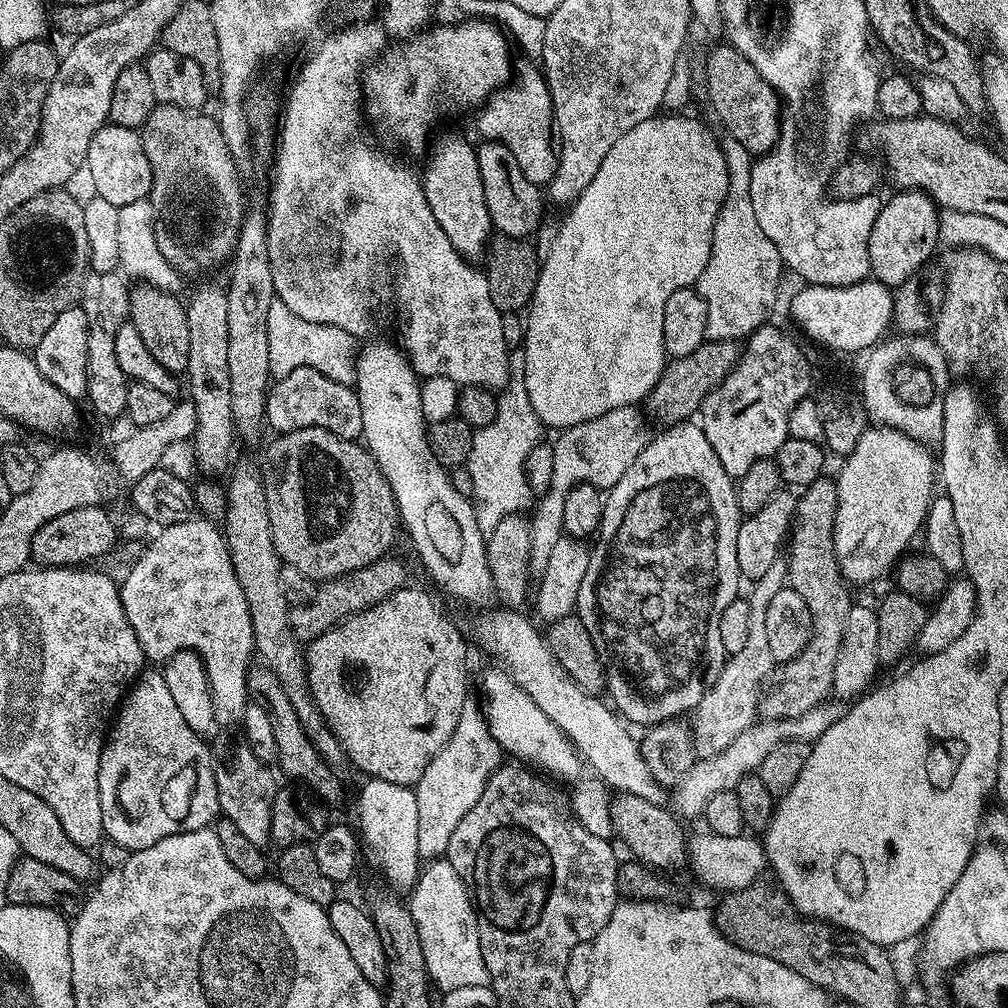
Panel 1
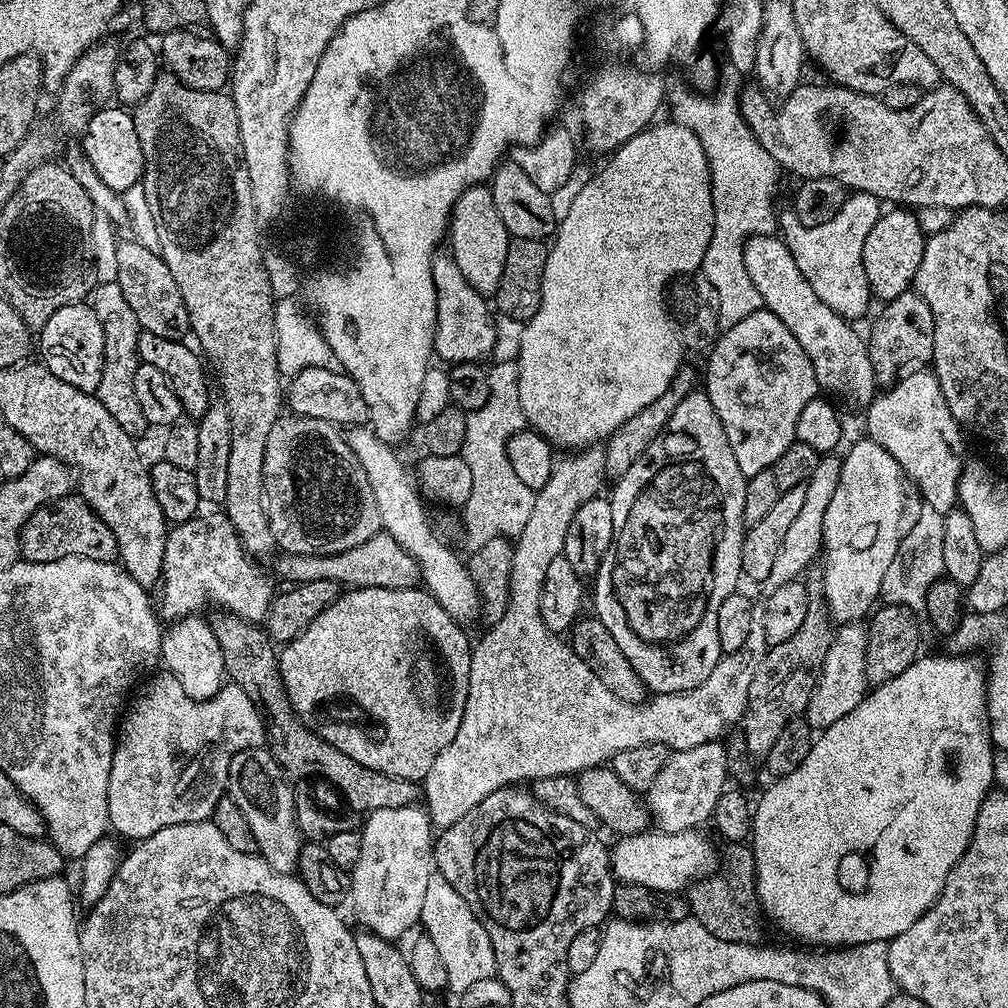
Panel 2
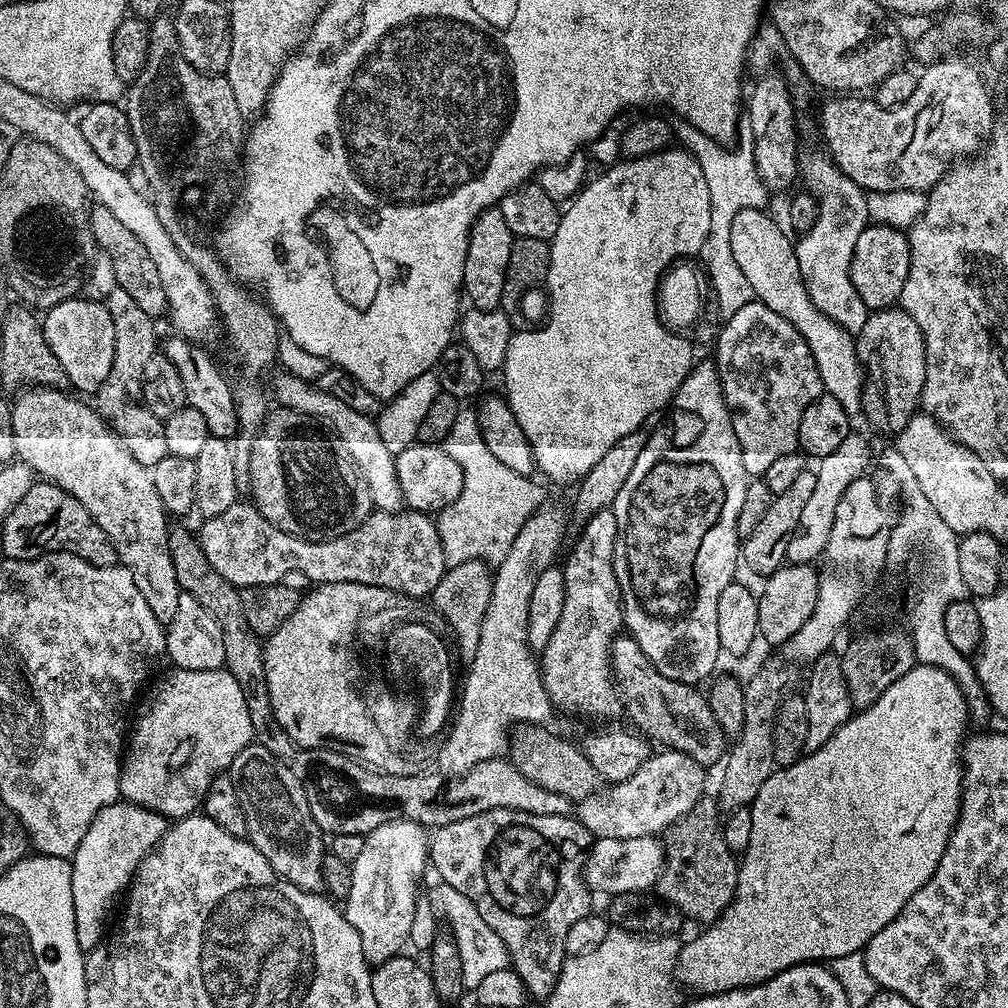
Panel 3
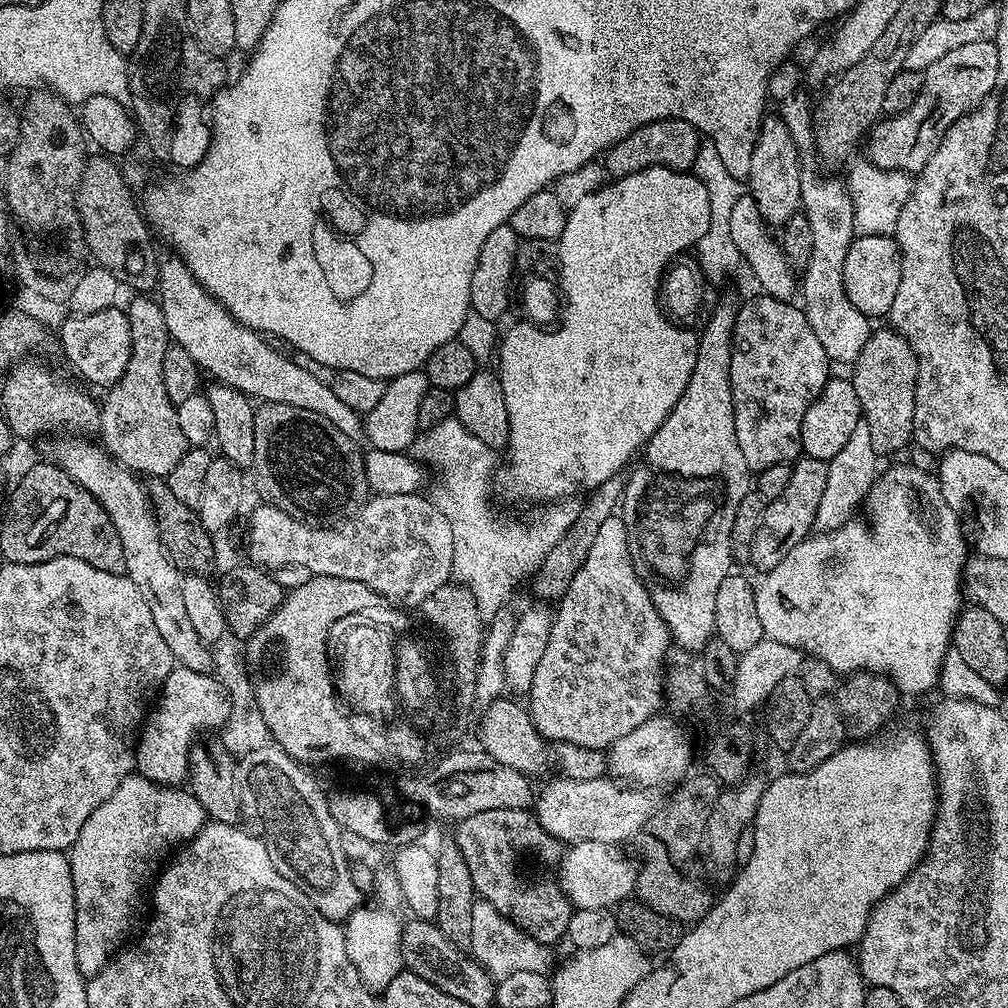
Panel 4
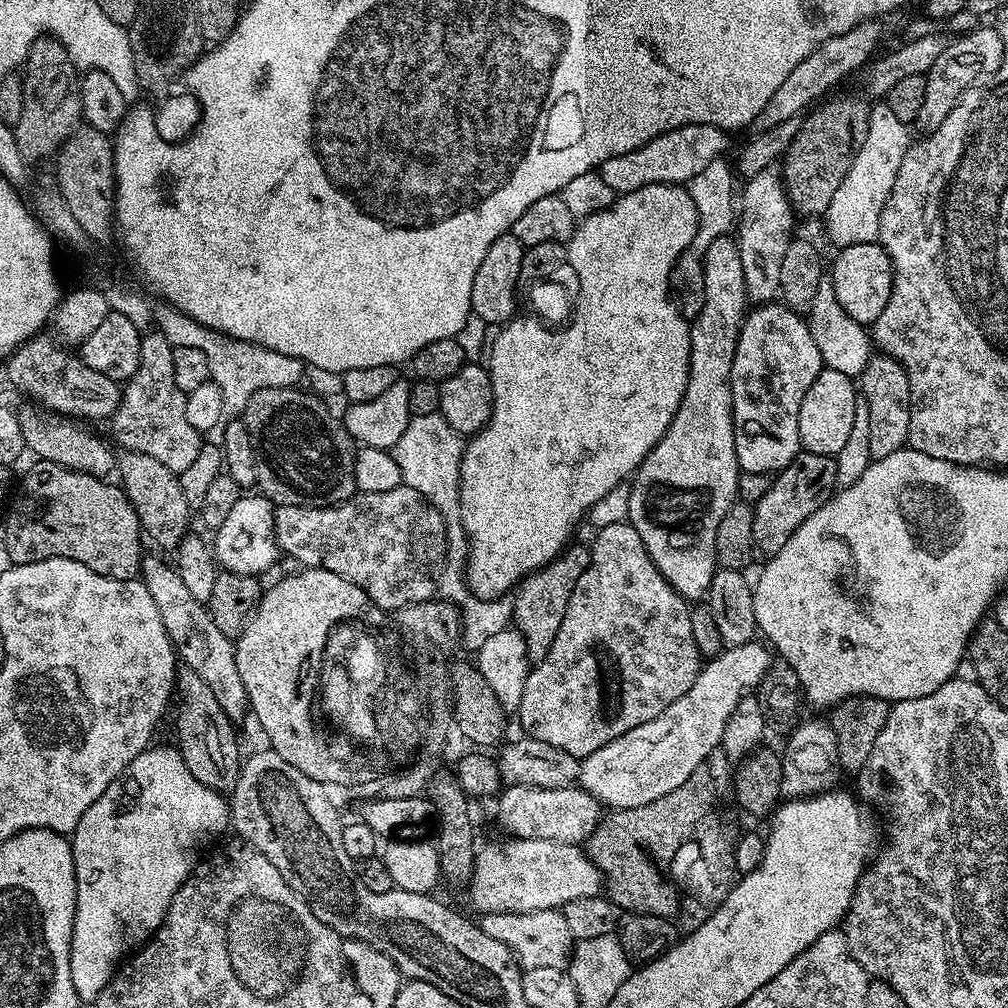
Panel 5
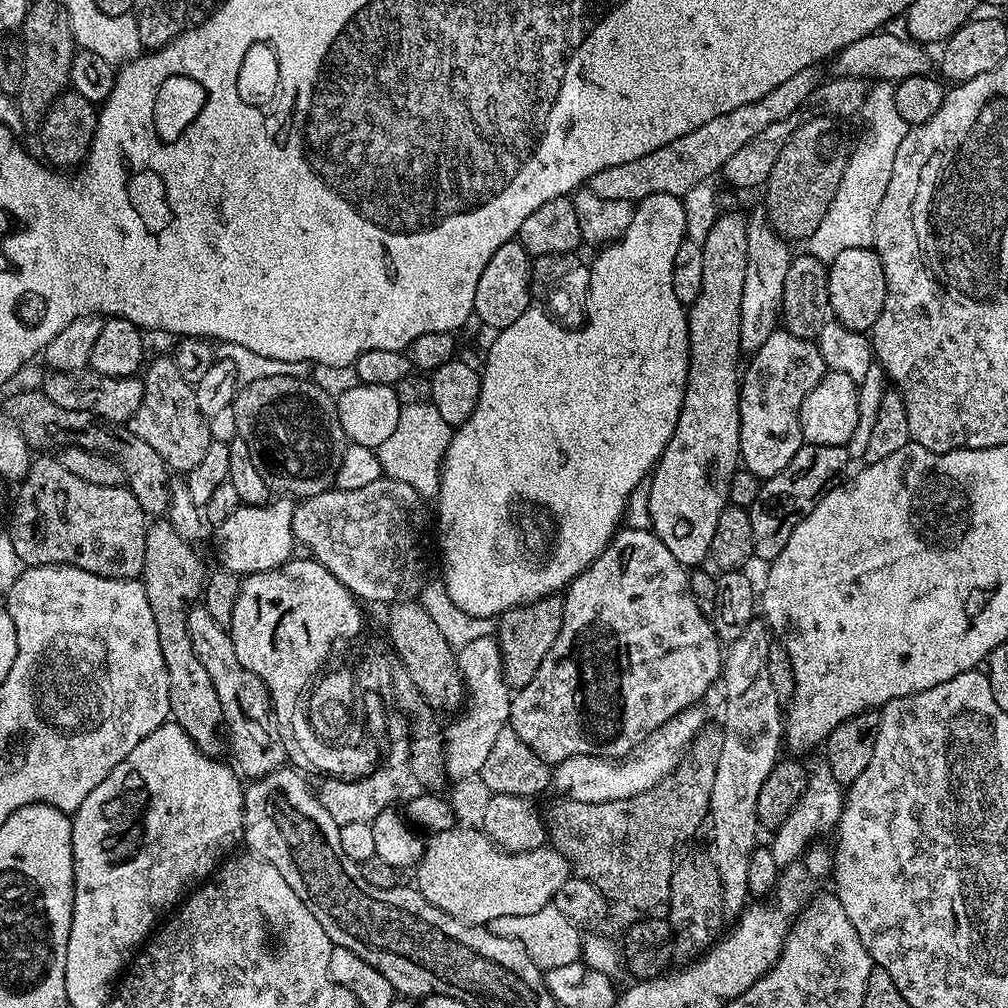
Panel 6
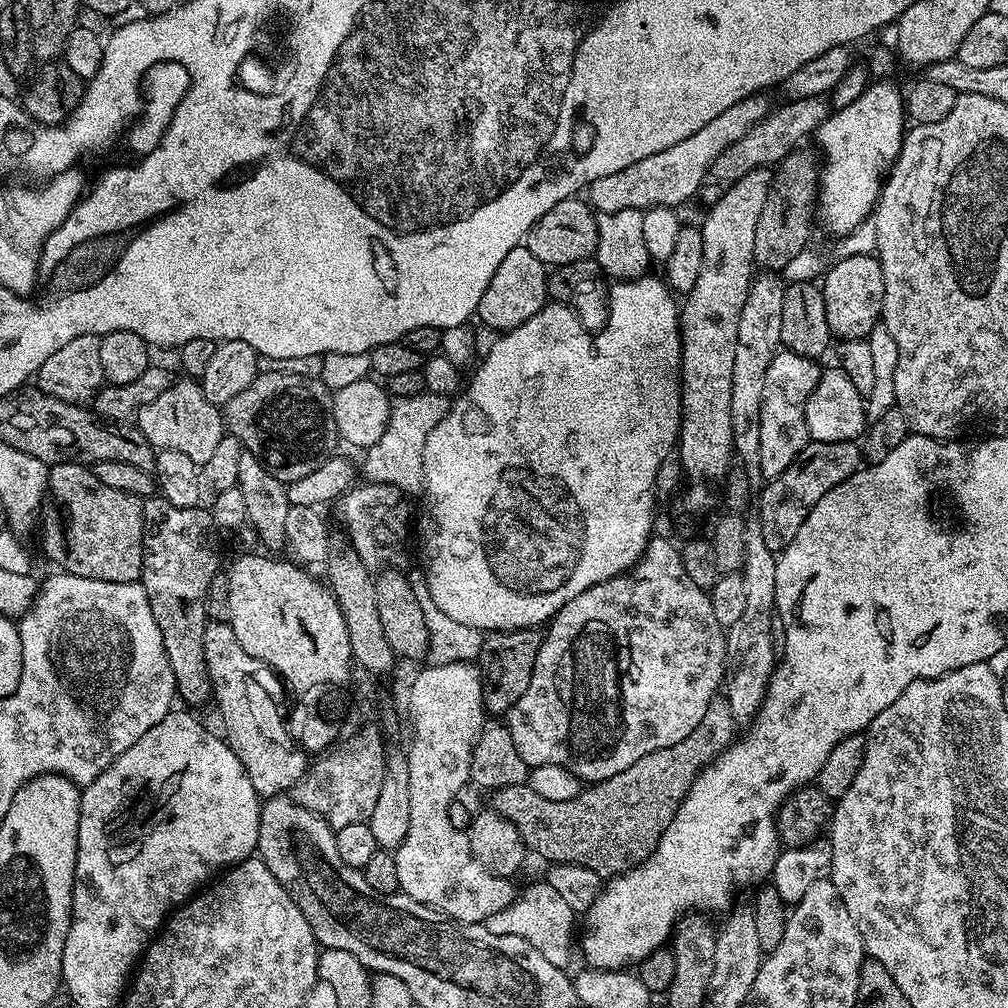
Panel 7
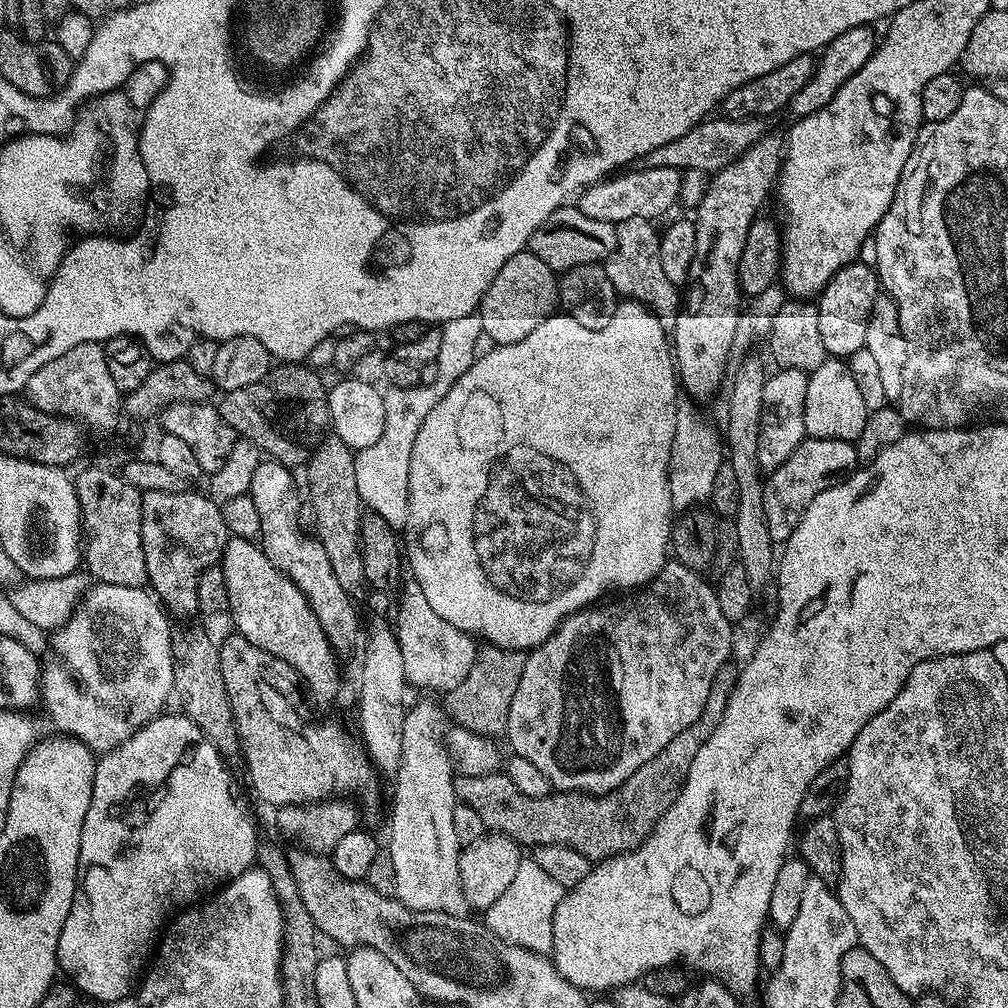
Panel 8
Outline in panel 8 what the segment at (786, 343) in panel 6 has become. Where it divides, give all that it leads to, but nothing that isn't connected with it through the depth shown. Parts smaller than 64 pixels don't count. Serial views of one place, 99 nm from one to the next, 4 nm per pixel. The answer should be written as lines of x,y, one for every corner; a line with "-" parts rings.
777,367
762,390
762,430
758,434
758,462
761,473
778,470
806,438
806,386
809,373

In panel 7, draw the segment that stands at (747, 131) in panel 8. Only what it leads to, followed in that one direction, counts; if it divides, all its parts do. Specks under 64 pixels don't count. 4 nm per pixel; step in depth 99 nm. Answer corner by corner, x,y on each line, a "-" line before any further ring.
823,96
798,98
784,102
781,108
773,107
768,115
755,124
742,138
738,138
732,146
726,146
722,154
712,164
711,175
721,182
731,182
750,174
750,170
759,168
771,169
789,156
793,150
801,147
804,140
813,135
820,123
828,116
830,104

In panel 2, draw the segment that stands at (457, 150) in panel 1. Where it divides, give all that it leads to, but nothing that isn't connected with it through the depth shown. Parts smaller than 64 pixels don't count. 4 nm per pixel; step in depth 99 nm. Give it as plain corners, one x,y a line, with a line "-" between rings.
487,183
471,184
454,202
452,218
448,222
446,244
449,244
453,262
462,270
462,278
478,290
485,298
495,297
498,282
502,280
502,266
505,265
506,250
510,237
498,210
494,210
494,198

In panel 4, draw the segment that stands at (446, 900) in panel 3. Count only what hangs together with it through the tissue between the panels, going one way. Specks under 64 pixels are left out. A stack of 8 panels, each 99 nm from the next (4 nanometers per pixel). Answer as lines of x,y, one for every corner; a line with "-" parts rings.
477,899
472,905
471,948
471,959
481,964
493,978
515,974
518,970
534,970
548,974
554,968
553,949
549,945
540,944
533,936
528,936
513,920
507,920
498,910
494,910
494,906
490,906
490,902
481,899

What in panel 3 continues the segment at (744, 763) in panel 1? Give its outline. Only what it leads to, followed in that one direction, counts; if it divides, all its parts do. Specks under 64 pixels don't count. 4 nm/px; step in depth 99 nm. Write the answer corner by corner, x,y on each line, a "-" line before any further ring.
660,750
657,756
656,753
649,755
648,760
642,762
642,766
634,770
634,774
630,774
630,778
598,790
593,796
579,801
574,808
575,819
579,820
582,826
586,826
586,830
596,838
642,838
663,834
671,824
690,812
701,796
705,795
704,772
705,765
694,762
694,758
681,752

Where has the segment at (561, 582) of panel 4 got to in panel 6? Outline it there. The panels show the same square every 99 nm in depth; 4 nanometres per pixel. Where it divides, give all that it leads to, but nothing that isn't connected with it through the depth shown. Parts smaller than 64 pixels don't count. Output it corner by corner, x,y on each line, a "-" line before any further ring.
553,594
544,596
541,600
535,600
529,604
519,604
501,612
495,630
496,643
500,645
500,657
504,666
504,681
509,689
519,690
525,688
538,674
538,666
542,666
542,658
554,646
558,634
562,630
562,618
564,617
563,595

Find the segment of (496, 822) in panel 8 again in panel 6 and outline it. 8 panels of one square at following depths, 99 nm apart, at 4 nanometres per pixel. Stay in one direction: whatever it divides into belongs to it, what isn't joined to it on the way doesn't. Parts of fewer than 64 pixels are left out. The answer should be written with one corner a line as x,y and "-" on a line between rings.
705,726
688,745
688,750
684,757
681,758
680,764
666,778
662,778
662,782
658,782
658,786
654,786
650,790
646,790
637,796
631,796
625,800
615,800
614,802
574,802
573,800
557,799
557,804
552,804
546,808
546,827
548,830
548,840
551,847
555,848
558,854
562,854
566,858
569,869
575,875
580,876
584,880
591,882
596,889
607,898
613,905
625,904
628,908
637,908
637,913
644,914
647,908
656,908
667,905
668,895
670,894
670,886
672,885
672,870
674,867
674,859
672,855
676,852
676,847
683,840
688,840
700,828
700,823
709,819
708,807
710,806
710,790
714,790
714,774
718,774
718,757
722,754
722,742
724,741
723,727

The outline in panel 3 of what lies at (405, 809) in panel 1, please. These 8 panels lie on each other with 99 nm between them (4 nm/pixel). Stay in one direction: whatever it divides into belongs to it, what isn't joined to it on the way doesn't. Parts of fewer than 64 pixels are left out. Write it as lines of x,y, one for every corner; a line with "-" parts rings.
399,818
400,820
385,819
378,830
364,837
362,851
358,858
350,865
352,880
347,881
348,895
342,904
344,917
354,926
358,938
362,942
362,950
369,965
375,966
386,962
390,958
401,955
409,947
408,935
413,917
416,912
418,894
416,894
416,879
424,872
424,864
429,863
428,846
429,833
423,824
416,824
413,820

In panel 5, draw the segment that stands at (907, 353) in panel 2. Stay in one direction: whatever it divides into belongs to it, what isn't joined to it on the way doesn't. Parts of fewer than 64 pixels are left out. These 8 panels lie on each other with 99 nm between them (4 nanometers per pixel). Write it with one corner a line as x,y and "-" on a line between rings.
873,355
866,370
858,377
858,392
870,406
870,454
873,460
886,458
894,454
894,450
905,447
910,430
912,395
910,378
906,378
904,367
892,356

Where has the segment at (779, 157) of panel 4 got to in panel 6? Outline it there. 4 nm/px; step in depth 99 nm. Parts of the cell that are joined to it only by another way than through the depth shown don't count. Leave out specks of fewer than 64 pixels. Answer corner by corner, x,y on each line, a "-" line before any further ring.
763,211
747,217
746,230
746,283
742,286
742,326
740,327
740,351
756,352
770,334
778,331
782,320
782,286
786,282
786,270
790,270
793,253
788,252
789,241
768,223

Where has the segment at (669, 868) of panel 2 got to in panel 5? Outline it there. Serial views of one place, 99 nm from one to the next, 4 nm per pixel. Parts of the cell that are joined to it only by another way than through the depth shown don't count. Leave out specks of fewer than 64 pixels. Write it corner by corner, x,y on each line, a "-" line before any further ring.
508,838
505,844
488,844
479,849
476,853
476,865
472,871
471,880
467,881
468,900
472,903
472,908
479,914
489,916
495,912
541,912
542,910
563,909
564,905
574,902
574,898
590,898
591,896
601,895
602,889
605,887
604,873
600,871
598,866
594,866
594,862
588,857
587,851
580,844
567,844
566,842
550,842
549,840
517,840

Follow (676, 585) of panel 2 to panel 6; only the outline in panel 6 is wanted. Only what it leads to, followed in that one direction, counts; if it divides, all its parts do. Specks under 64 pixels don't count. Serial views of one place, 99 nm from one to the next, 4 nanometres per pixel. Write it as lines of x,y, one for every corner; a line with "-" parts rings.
728,212
717,215
714,226
710,226
710,234
706,234
702,245
702,290
696,301
687,309
688,314
688,381
684,391
682,402
682,414
678,414
678,426
674,426
674,434
666,446
666,450
656,461
656,467
652,469
650,491
650,518
652,519
651,531
657,538
678,558
678,562
685,566
700,566
703,560
709,559
712,543
714,542
714,526
718,526
718,514
729,507
728,491
730,490
730,478
738,470
740,464
740,381
742,379
742,353
740,351
740,327
742,326
742,286
746,283
746,230
748,221
736,212

